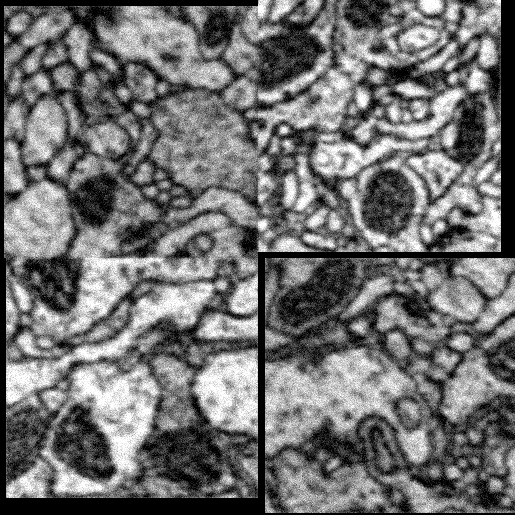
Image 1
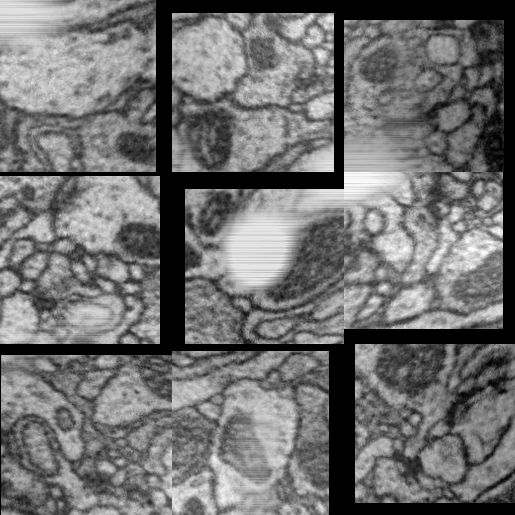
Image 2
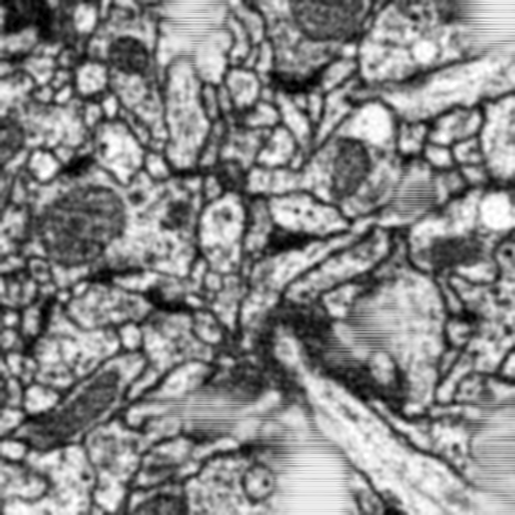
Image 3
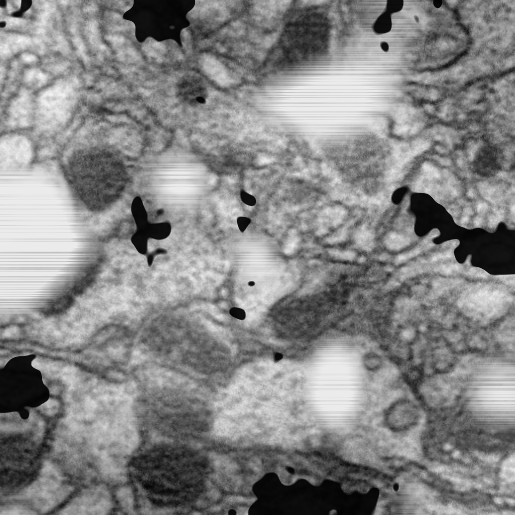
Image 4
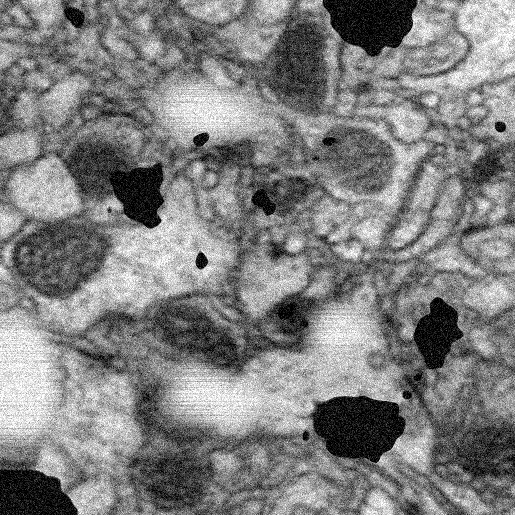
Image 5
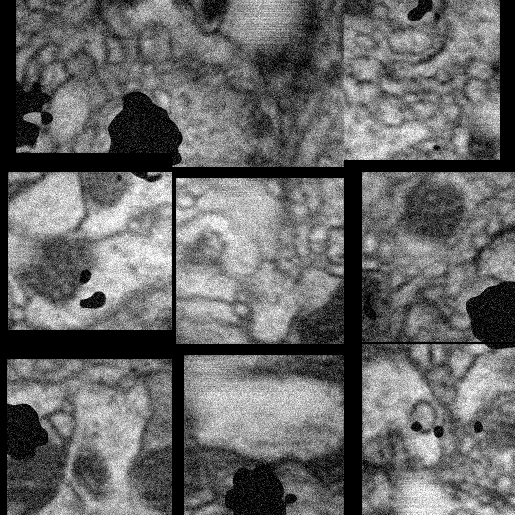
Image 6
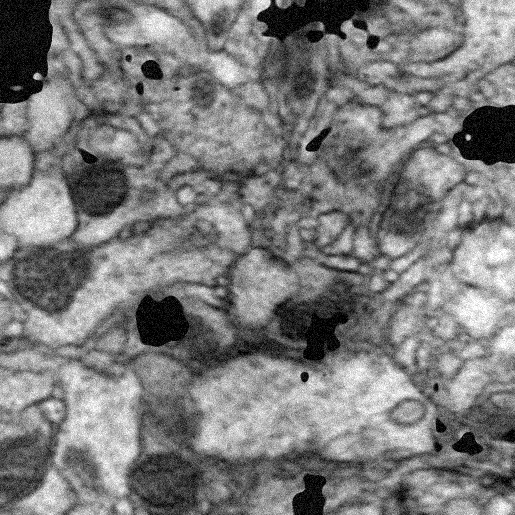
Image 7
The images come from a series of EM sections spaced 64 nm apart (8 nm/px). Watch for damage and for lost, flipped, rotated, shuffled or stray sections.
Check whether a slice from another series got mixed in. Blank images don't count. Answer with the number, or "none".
3

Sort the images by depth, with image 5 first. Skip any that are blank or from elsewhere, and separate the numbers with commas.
5, 4, 7, 6, 1, 2

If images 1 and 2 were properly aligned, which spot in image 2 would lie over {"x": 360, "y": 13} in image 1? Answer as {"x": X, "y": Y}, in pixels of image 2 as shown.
{"x": 375, "y": 66}

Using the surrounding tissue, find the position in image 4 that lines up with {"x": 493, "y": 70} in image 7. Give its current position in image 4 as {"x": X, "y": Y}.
{"x": 495, "y": 77}

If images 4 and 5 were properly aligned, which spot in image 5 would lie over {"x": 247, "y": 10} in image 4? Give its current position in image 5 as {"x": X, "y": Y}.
{"x": 245, "y": 13}

